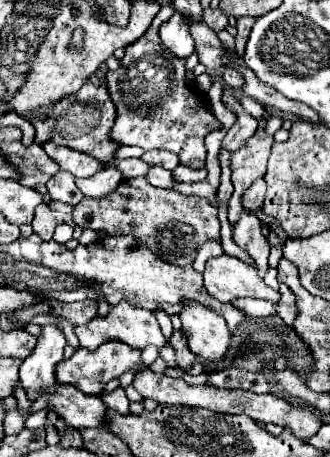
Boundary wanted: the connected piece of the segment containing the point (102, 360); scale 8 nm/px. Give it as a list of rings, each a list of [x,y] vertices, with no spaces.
[[[105,342],[101,344],[95,352],[89,352],[85,348],[77,348],[75,354],[69,360],[61,360],[55,368],[55,378],[61,384],[71,384],[77,390],[81,390],[83,394],[91,394],[91,396],[99,396],[105,388],[105,384],[111,378],[121,376],[123,372],[131,370],[131,368],[139,368],[141,366],[141,352],[125,346],[123,342]]]

